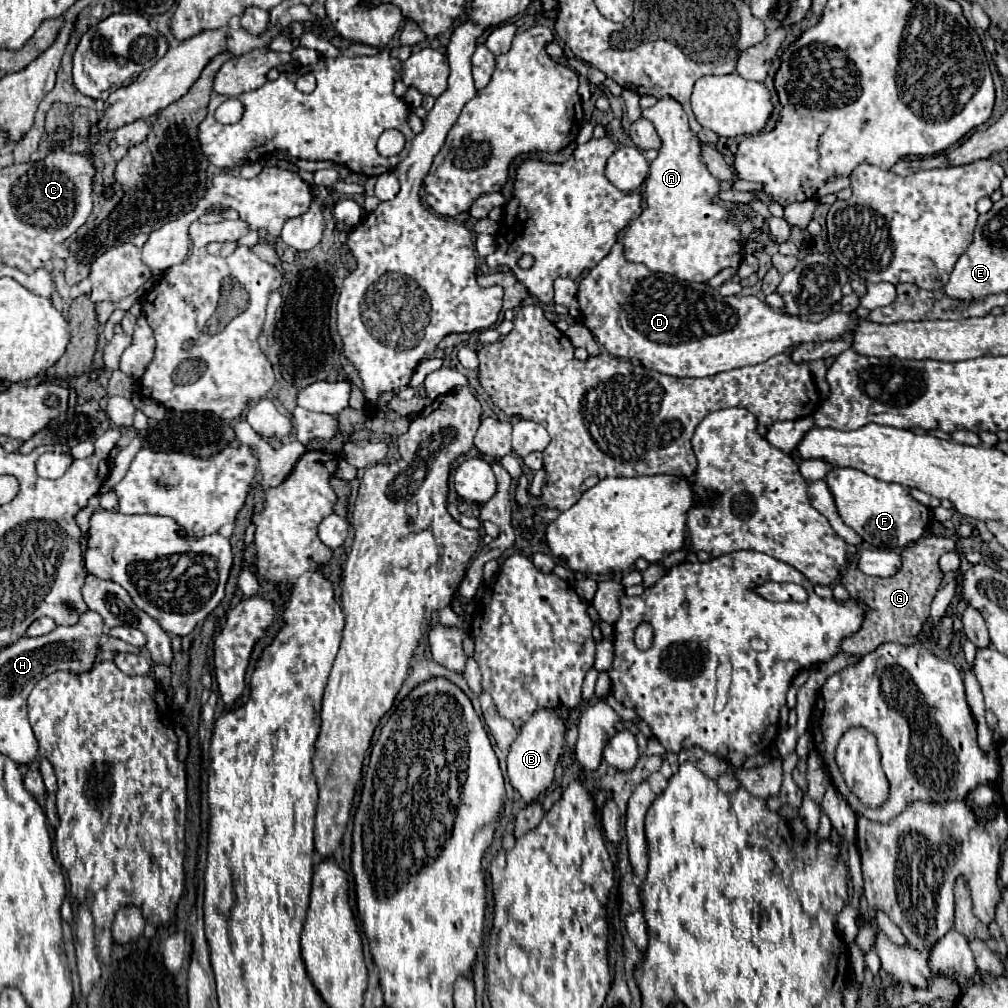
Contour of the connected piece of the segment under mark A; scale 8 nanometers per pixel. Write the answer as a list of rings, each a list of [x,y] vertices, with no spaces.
[[[661,98],[653,108],[641,110],[641,116],[653,122],[661,138],[661,148],[659,156],[651,162],[649,168],[649,176],[645,182],[645,208],[641,216],[633,218],[617,234],[617,242],[621,242],[623,246],[625,260],[645,264],[653,272],[673,274],[681,280],[691,282],[707,282],[725,268],[737,268],[743,258],[745,238],[741,236],[741,228],[735,222],[735,214],[727,210],[723,204],[713,202],[713,196],[717,196],[721,190],[719,180],[701,162],[701,140],[689,128],[689,118],[685,110],[677,100]]]

